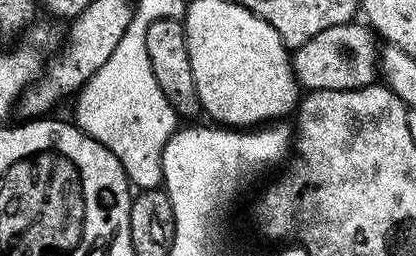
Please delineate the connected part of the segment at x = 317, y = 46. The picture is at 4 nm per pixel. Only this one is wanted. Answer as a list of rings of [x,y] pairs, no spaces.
[[[364,21],[335,24],[319,36],[311,36],[307,44],[292,51],[293,75],[302,91],[358,90],[374,85],[379,78],[379,38]]]

